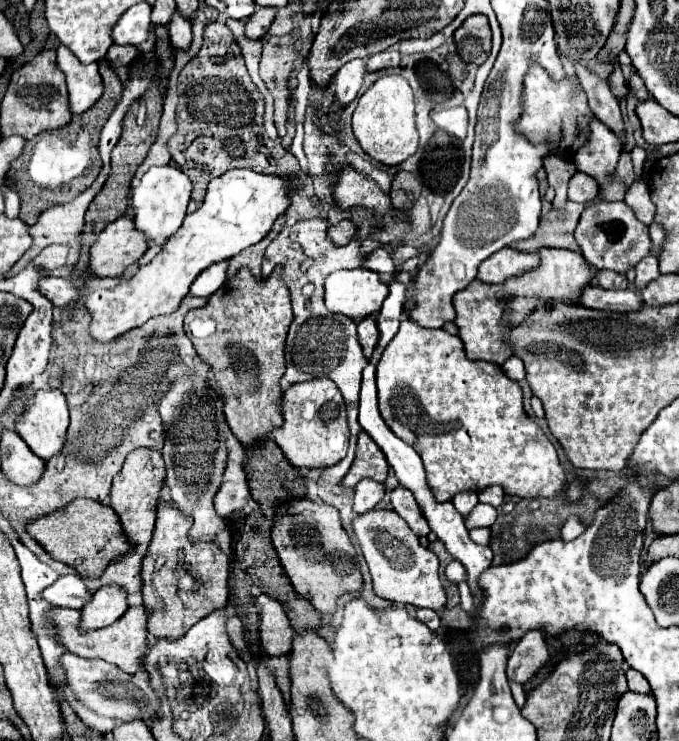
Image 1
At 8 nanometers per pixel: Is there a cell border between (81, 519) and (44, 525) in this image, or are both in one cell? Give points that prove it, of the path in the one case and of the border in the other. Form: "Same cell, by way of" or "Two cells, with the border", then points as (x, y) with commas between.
Same cell, by way of (63, 526)

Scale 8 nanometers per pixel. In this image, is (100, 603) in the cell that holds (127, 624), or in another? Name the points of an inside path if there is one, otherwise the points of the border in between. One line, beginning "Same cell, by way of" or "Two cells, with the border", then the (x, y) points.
Two cells, with the border (80, 610), (81, 617), (78, 629), (81, 632), (89, 633), (90, 631), (95, 631), (115, 623), (129, 608)

